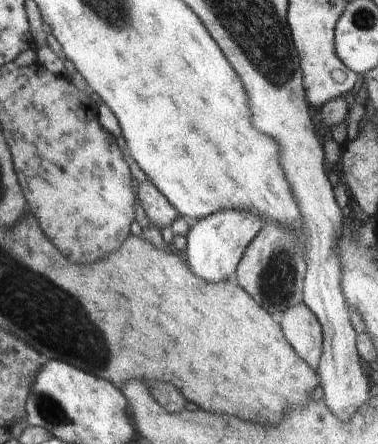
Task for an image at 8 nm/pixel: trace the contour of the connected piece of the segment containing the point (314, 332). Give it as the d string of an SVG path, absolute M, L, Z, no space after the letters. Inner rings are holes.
M302 301L285 309L279 324L292 349L316 372L323 352L323 331L318 318Z

